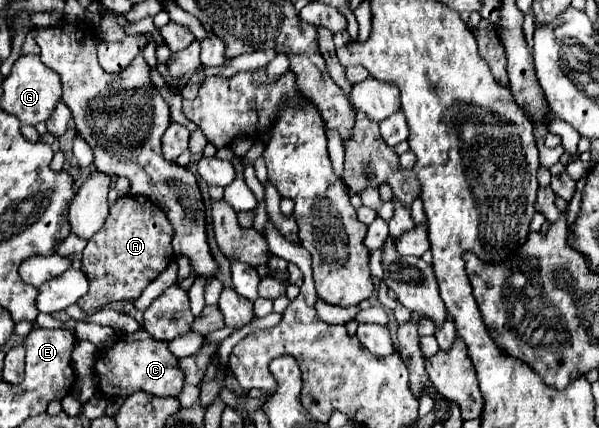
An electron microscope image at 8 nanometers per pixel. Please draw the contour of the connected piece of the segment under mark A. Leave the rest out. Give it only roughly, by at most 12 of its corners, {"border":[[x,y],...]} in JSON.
{"border":[[120,197],[82,251],[82,311],[138,299],[172,255],[172,225]]}

